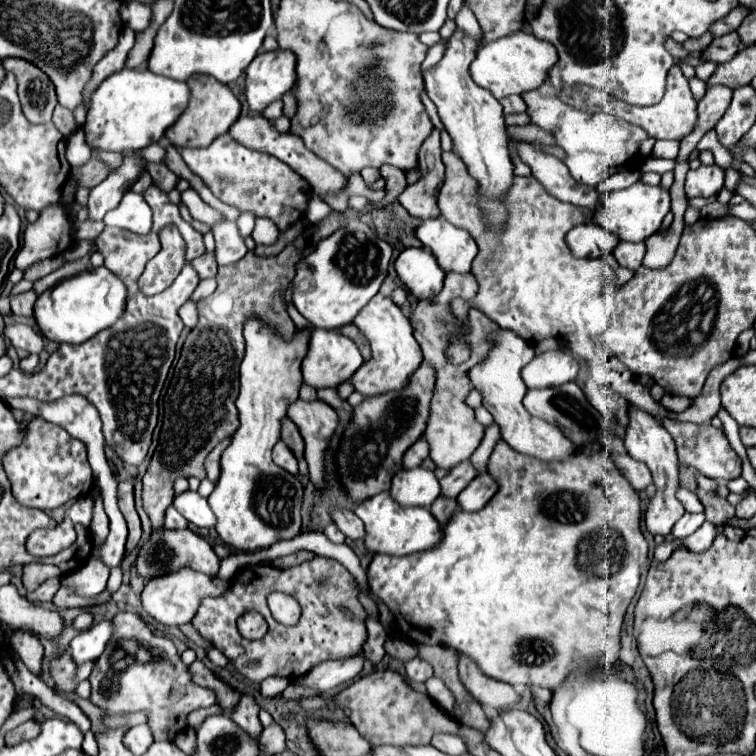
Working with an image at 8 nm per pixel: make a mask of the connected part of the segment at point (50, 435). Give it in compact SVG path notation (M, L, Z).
M32 418L24 428L22 444L4 454L4 472L12 484L12 494L22 506L54 510L92 490L92 468L86 458L86 446L64 432L60 426Z

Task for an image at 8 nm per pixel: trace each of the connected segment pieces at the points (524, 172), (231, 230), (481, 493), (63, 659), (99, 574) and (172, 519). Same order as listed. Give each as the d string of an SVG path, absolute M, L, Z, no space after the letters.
M509 140L508 147L512 156L512 161L514 164L514 175L515 176L522 176L522 177L528 177L531 175L531 170L529 166L524 164L520 158L518 158L518 155L516 154L516 150L514 148L514 141Z
M220 220L220 224L216 224L216 228L212 228L212 234L216 240L216 260L220 264L238 262L248 252L242 236L238 234L236 222Z
M484 472L484 474L478 474L460 494L458 494L458 504L462 510L468 510L468 512L476 512L480 508L484 508L484 504L496 494L498 486L496 482Z
M62 650L60 656L52 662L50 674L52 674L52 678L54 678L54 682L56 682L58 688L70 690L70 692L76 690L76 664L68 656L66 650Z
M92 556L86 566L62 576L62 584L72 588L78 596L96 596L106 588L108 574L108 566L98 556Z
M170 506L170 508L166 510L164 528L168 528L168 530L184 530L186 526L188 526L188 522L184 520L184 516L182 516L174 506Z

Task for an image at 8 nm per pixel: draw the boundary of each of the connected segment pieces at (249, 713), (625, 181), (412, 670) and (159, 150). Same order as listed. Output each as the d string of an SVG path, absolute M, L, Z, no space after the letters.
M242 694L240 704L236 704L236 708L232 710L230 718L232 718L240 728L244 728L248 734L252 734L254 738L260 738L262 724L260 724L260 720L258 720L258 710L260 710L260 708L258 708L254 696Z
M618 172L618 174L612 174L612 176L604 178L600 182L600 186L596 186L596 190L600 194L608 194L612 190L620 190L620 188L632 186L636 180L640 180L640 174L638 172Z
M418 656L406 662L406 676L408 676L412 682L424 682L424 680L428 680L432 674L434 674L434 672L432 672L432 666L430 666L426 660L418 658Z
M156 142L150 148L146 148L142 152L142 156L148 162L156 162L156 164L164 164L164 156L166 156L166 142Z

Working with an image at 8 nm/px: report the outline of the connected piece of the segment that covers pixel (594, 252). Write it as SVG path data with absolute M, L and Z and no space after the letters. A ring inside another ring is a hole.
M594 222L574 226L566 234L566 244L576 258L600 258L604 254L612 254L618 242L618 236L610 234Z

